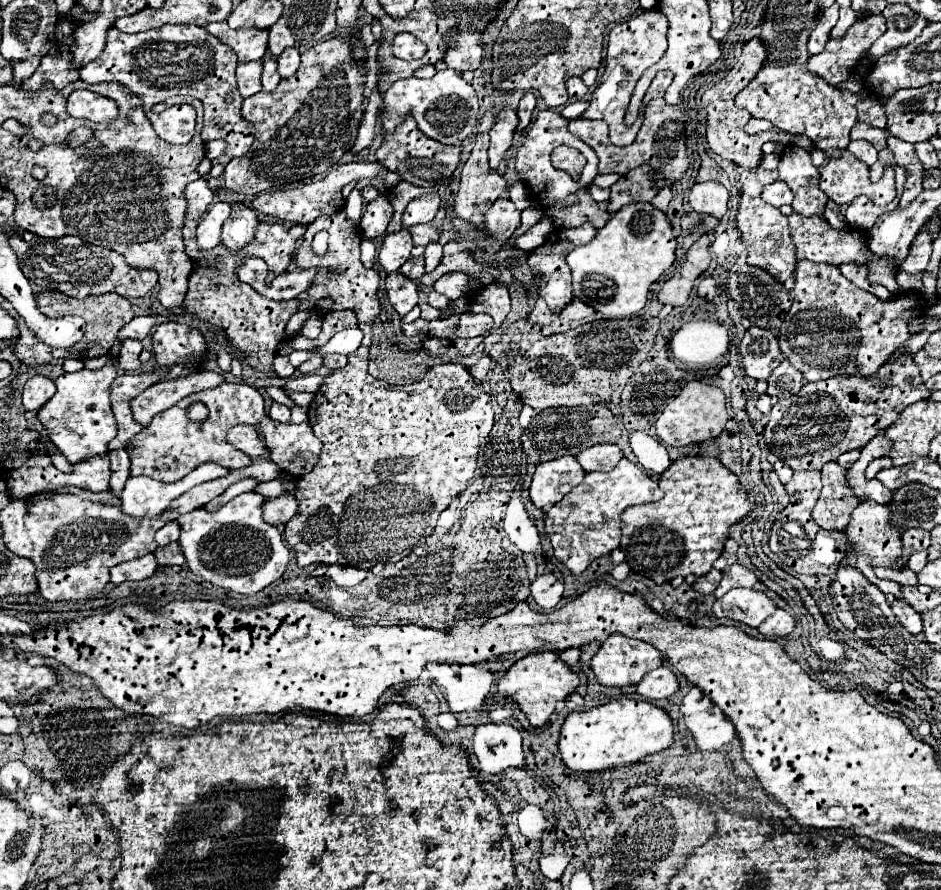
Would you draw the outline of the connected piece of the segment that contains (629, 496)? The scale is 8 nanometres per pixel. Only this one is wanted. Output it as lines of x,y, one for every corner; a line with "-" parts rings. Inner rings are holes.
622,458
612,472
590,472
572,488
558,504
546,514
546,534
552,542
554,556
574,576
582,574
596,558
610,554
620,546
620,514
634,504
656,502
662,498
658,482
652,480
642,468

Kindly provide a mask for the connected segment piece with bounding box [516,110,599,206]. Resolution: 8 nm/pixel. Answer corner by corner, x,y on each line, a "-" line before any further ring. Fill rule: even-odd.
554,110
538,112
536,120
530,124
530,130
526,132
524,144
516,152
516,172
522,176
522,180
526,180
526,186
530,188
532,198
536,198
542,206
544,206
544,200
562,200
562,198
574,194
576,190
588,186
596,178
596,174
598,174
598,163
599,159
596,152
592,152
592,148
588,144
584,144
576,136
572,136
568,132
568,120
564,116
560,116
560,112
554,112
-
556,146
574,146
588,160
588,164
584,166
584,172
582,172
578,182
574,182
566,172
558,172
558,170
552,168
550,152

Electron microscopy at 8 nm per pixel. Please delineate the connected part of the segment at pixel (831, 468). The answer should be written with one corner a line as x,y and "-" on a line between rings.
828,462
822,468
822,494
812,510
814,522
824,530
844,530
850,514
860,504
846,480
846,470
838,462

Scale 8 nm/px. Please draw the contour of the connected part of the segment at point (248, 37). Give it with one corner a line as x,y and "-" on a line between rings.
212,22
206,26
210,34
214,34
218,40
228,44
236,56
238,62
250,62
250,60
262,60
268,50
268,30
266,28
240,28
232,30
226,22

